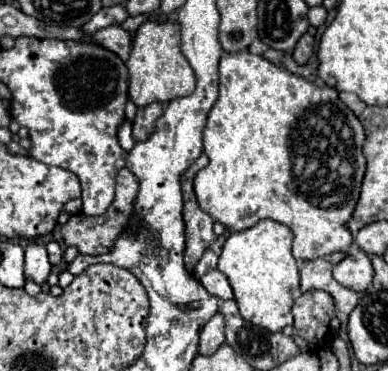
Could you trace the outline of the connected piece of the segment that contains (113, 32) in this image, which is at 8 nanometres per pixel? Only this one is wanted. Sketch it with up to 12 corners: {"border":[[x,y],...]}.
{"border":[[121,26],[93,34],[103,48],[127,60],[131,34]]}

